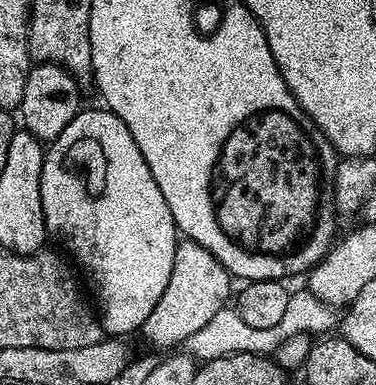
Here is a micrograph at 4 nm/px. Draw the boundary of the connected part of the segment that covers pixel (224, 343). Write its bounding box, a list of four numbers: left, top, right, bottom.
[183,288,339,363]

